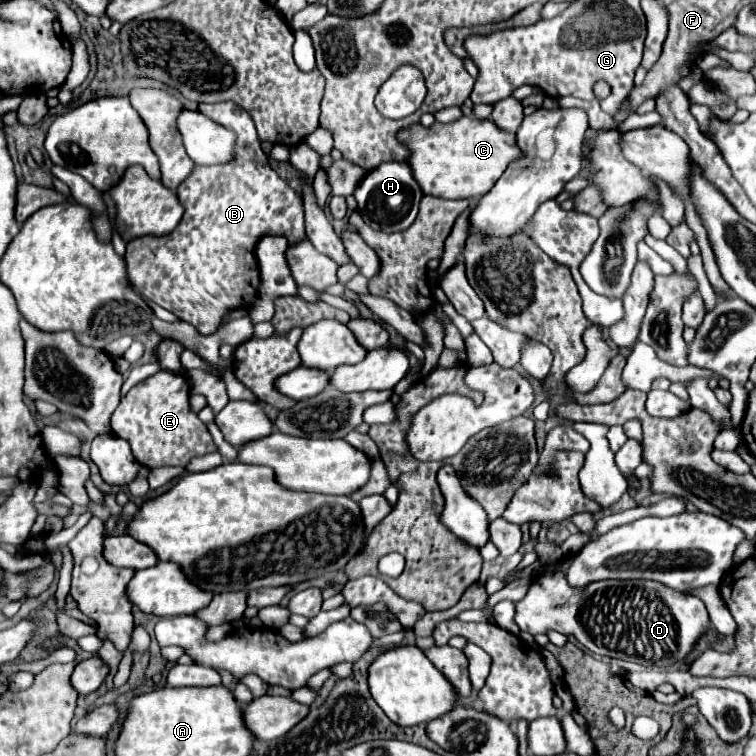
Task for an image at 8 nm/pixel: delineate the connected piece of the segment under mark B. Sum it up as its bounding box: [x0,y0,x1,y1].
[125,103,307,335]

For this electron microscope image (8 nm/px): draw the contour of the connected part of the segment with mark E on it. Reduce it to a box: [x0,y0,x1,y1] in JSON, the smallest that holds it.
[111,369,217,469]

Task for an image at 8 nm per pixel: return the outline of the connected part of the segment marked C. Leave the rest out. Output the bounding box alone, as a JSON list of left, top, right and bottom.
[397,117,519,199]

